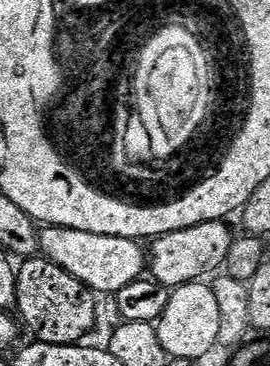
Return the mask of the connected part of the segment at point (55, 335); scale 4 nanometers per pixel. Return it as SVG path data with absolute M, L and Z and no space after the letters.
M30 257L23 263L26 264L17 268L16 311L25 330L27 327L39 343L81 344L98 319L95 293L50 259Z

